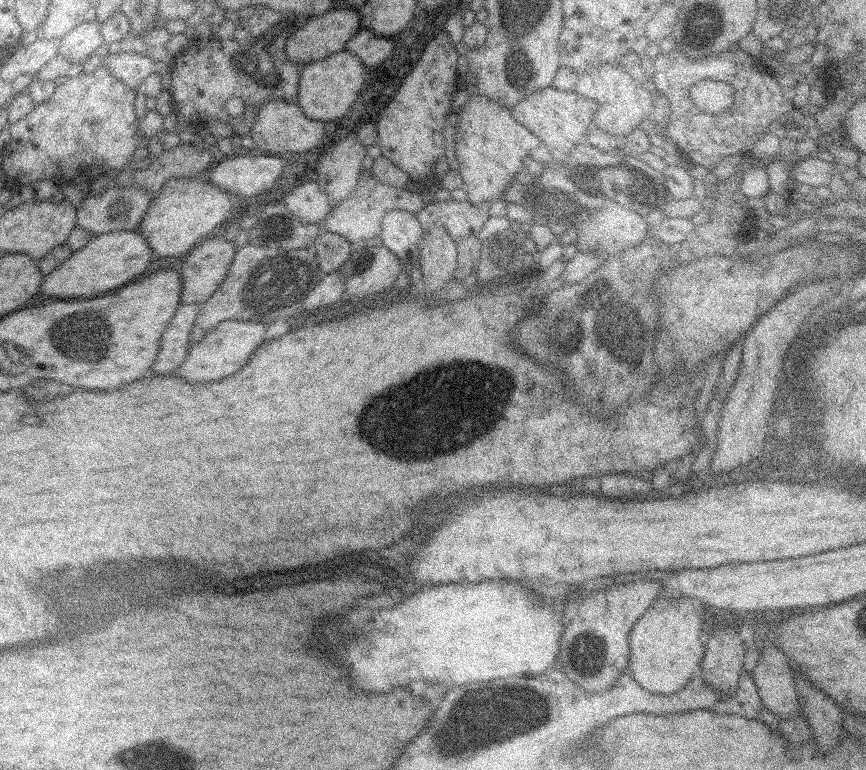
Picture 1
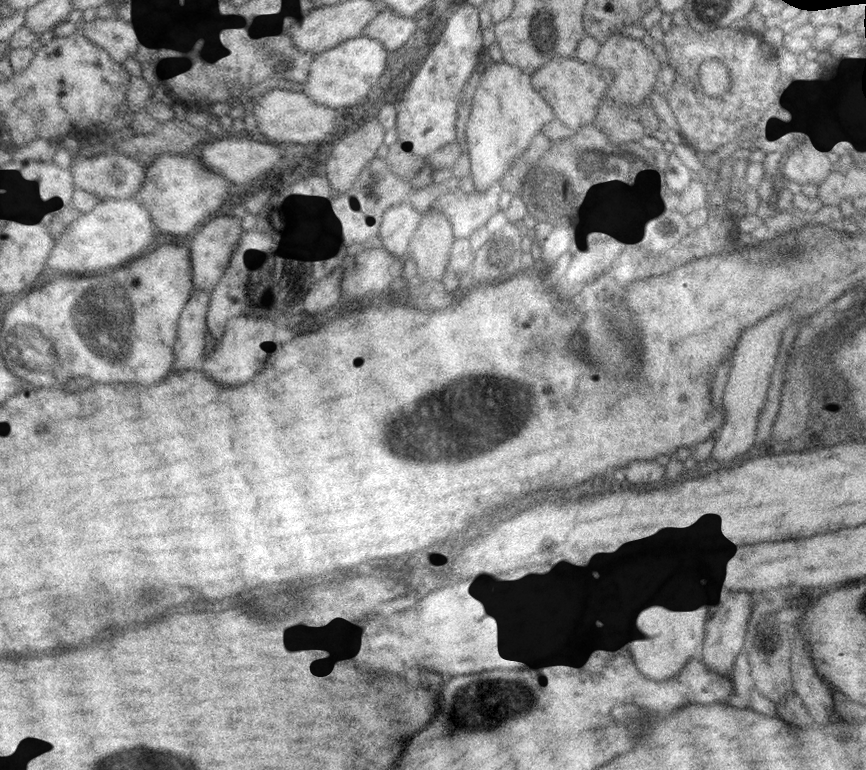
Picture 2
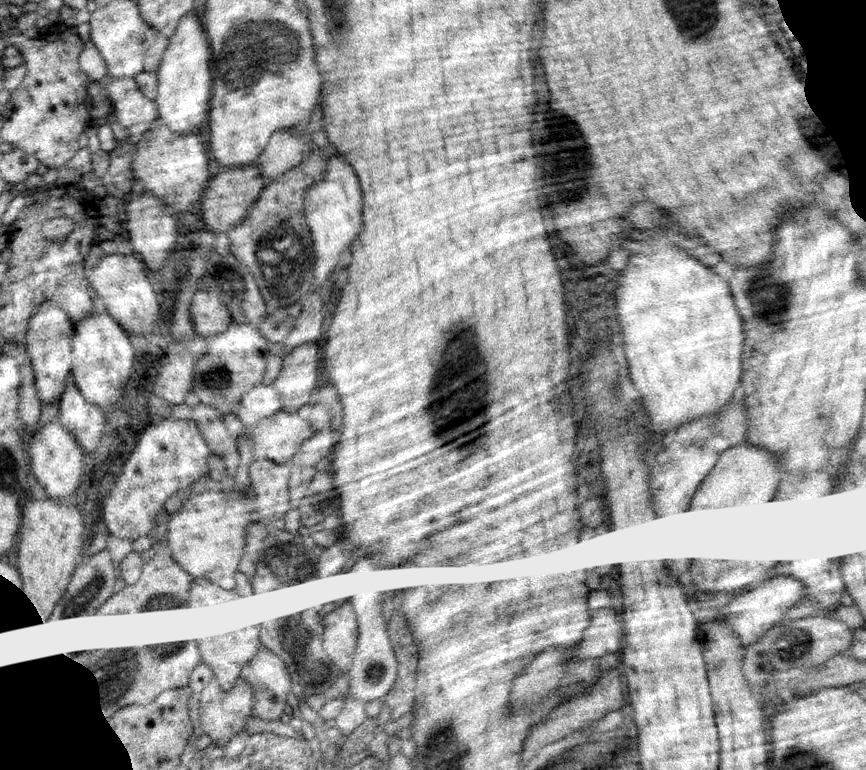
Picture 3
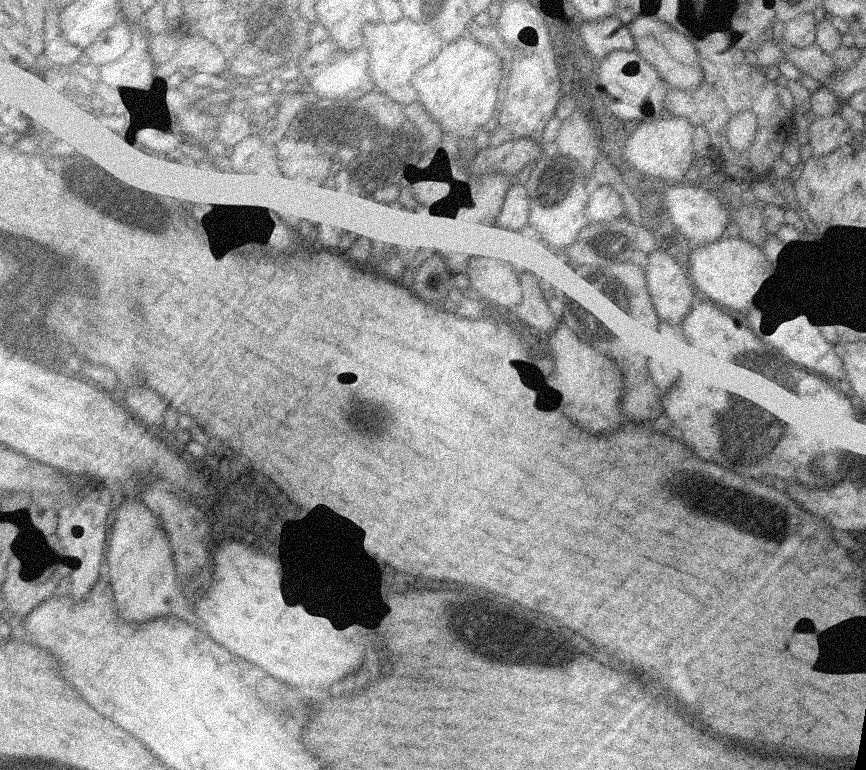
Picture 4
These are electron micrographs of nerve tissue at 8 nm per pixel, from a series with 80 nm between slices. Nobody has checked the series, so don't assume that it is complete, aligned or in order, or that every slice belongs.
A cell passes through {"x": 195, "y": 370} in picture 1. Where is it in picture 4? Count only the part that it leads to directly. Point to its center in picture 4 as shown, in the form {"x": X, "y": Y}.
{"x": 587, "y": 388}

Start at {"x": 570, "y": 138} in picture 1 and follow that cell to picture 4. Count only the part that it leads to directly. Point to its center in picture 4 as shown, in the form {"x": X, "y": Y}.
{"x": 399, "y": 51}

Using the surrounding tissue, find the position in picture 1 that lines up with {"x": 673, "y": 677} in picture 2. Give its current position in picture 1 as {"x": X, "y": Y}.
{"x": 676, "y": 687}

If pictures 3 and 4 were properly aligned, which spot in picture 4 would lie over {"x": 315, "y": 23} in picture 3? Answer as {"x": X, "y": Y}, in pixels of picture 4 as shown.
{"x": 746, "y": 484}

